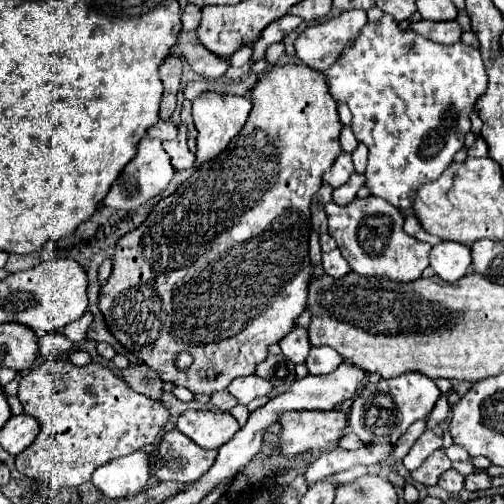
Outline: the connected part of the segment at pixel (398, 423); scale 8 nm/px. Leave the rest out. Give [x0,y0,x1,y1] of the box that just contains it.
[349,373,441,443]

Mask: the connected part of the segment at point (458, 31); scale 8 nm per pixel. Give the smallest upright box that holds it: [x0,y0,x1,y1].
[411,21,463,45]

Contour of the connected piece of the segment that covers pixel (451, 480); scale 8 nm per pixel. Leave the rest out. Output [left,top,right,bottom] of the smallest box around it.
[439,469,465,495]

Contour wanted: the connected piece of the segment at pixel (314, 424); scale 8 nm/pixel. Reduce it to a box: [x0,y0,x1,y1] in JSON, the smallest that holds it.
[277,411,347,459]

